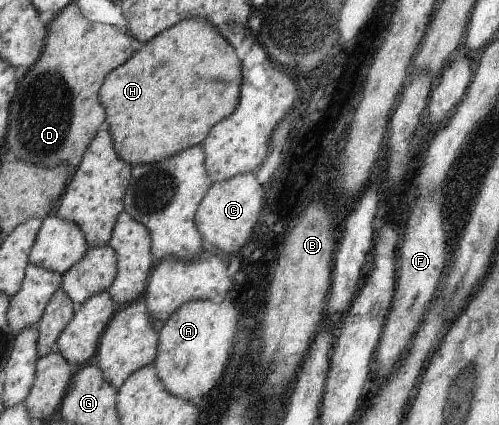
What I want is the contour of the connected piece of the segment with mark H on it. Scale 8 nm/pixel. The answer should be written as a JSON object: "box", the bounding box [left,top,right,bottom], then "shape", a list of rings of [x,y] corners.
{"box":[101,18,240,167],"shape":[[[190,18],[155,37],[124,67],[110,73],[106,85],[102,85],[101,102],[108,111],[106,126],[113,134],[118,155],[134,167],[166,161],[200,145],[212,127],[237,107],[240,91],[240,61],[232,55],[232,46],[206,20]]]}

